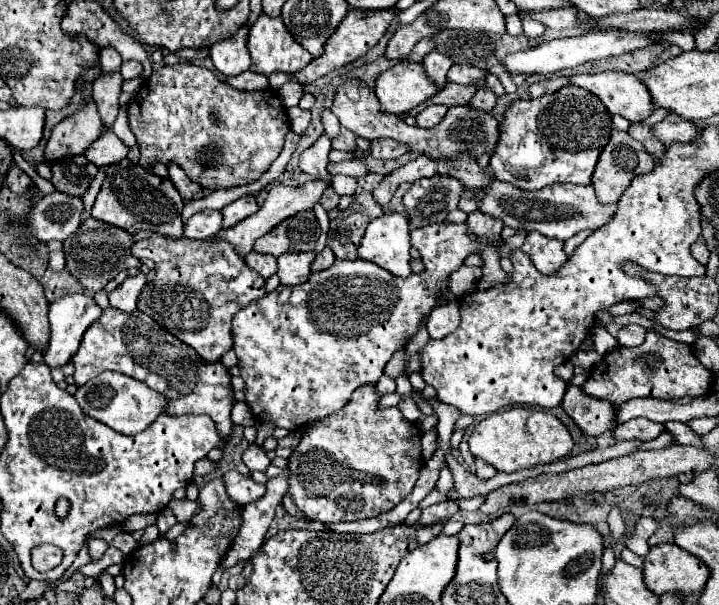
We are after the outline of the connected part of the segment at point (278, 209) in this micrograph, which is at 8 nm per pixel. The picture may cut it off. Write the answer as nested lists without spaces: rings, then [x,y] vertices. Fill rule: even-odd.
[[[321,178],[311,180],[311,182],[307,182],[307,184],[303,184],[303,186],[297,186],[297,188],[283,186],[283,184],[275,184],[275,186],[269,190],[269,194],[267,194],[265,204],[263,204],[251,218],[245,218],[243,222],[239,222],[239,226],[233,226],[231,230],[221,230],[221,232],[217,234],[217,238],[231,242],[231,244],[239,250],[239,254],[245,256],[245,254],[253,248],[255,240],[261,238],[261,236],[265,236],[265,234],[269,234],[279,222],[283,222],[285,218],[291,218],[291,216],[295,216],[295,214],[299,214],[299,212],[313,210],[313,206],[319,202],[319,198],[321,198],[323,192],[327,190],[327,186],[329,186],[329,182],[327,182],[327,180],[321,180]]]

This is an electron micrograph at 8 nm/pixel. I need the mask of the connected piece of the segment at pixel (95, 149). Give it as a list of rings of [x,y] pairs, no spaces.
[[[103,132],[85,152],[83,156],[93,162],[95,166],[109,166],[117,164],[125,158],[129,148],[113,134],[113,132]]]

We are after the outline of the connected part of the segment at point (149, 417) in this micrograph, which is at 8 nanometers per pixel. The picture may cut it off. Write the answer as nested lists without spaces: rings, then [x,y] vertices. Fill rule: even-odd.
[[[103,372],[89,380],[87,384],[79,386],[75,392],[77,402],[81,404],[83,412],[109,428],[121,432],[121,434],[139,434],[145,428],[149,428],[159,414],[167,408],[167,398],[155,390],[151,390],[147,384],[129,378],[119,372]]]

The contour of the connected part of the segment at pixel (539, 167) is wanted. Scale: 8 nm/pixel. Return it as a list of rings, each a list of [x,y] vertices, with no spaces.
[[[577,86],[531,98],[513,100],[499,124],[499,142],[489,168],[497,180],[521,190],[541,190],[551,184],[591,184],[593,168],[613,130],[611,114],[603,102]]]

